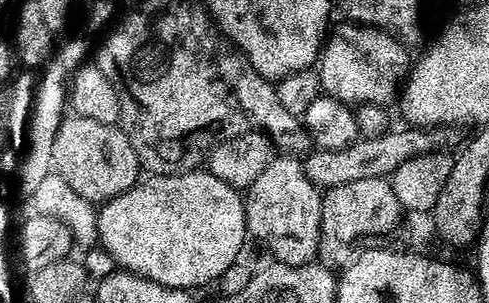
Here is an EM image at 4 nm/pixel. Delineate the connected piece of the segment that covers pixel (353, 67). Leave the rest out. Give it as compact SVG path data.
M344 24L337 35L330 37L321 47L319 73L321 88L332 98L346 104L374 102L379 106L389 104L398 97L399 91L411 66L411 57L406 43L397 41L385 30L374 30L371 26Z

